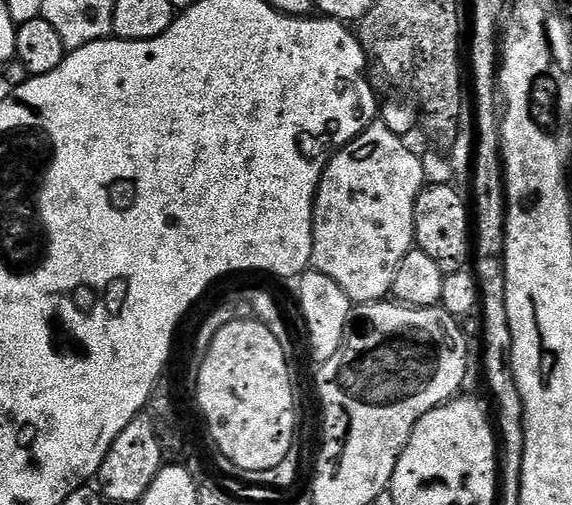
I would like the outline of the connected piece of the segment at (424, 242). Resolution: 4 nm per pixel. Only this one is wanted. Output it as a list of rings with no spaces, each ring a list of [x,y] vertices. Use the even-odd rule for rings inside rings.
[[[427,184],[417,196],[413,224],[415,225],[415,246],[425,256],[431,257],[437,268],[441,268],[444,274],[452,274],[458,270],[468,269],[473,258],[473,218],[469,213],[469,202],[462,198],[451,184]]]

